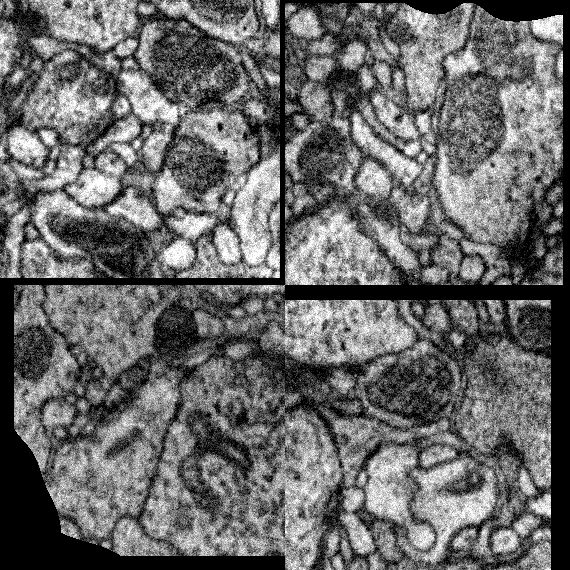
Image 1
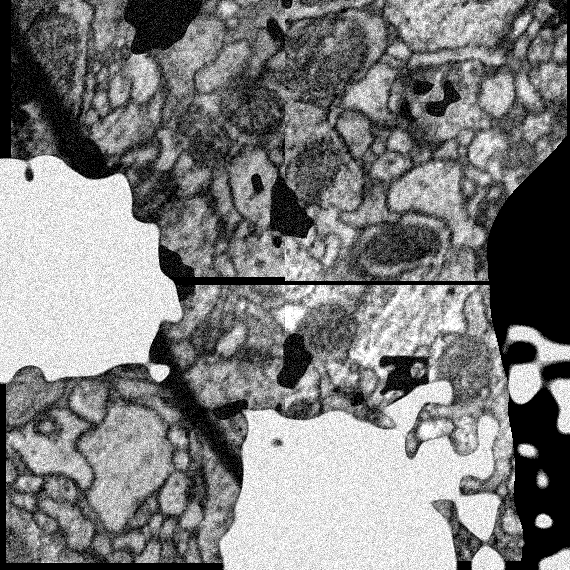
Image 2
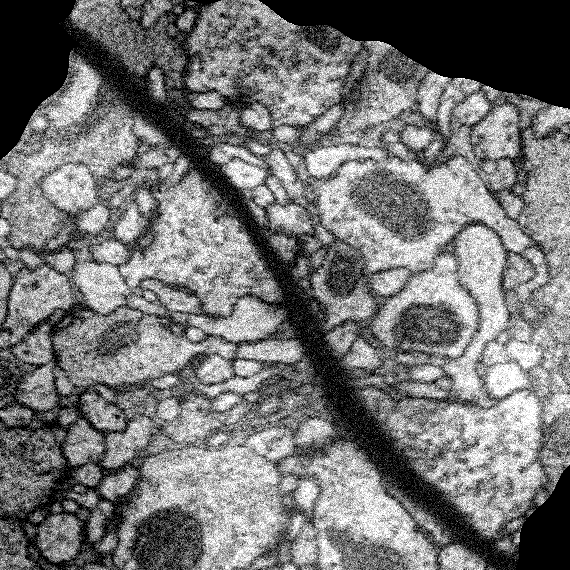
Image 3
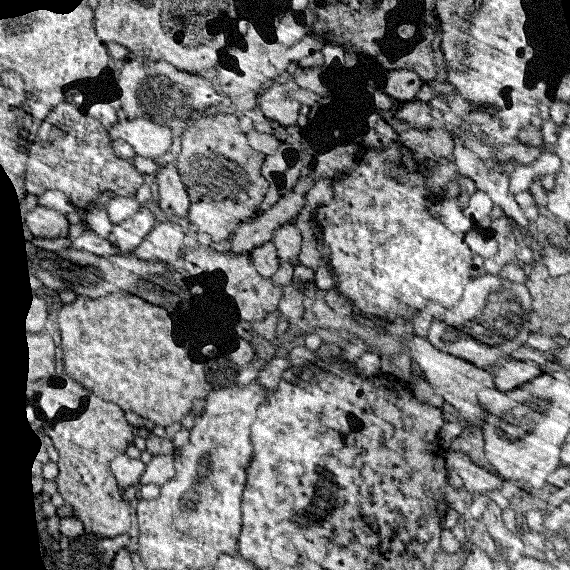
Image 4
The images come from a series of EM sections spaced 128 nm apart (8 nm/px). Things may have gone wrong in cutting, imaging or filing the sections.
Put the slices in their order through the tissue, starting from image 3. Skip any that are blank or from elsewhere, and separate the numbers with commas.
3, 4, 1, 2

